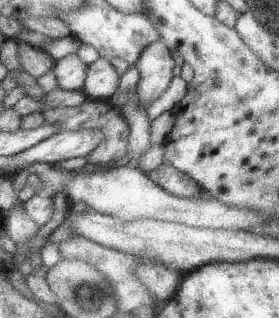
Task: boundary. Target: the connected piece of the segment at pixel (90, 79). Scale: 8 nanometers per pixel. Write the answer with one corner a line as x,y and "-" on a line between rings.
99,58
88,65
87,77
82,89
91,100
108,100
117,94
120,73
110,60

